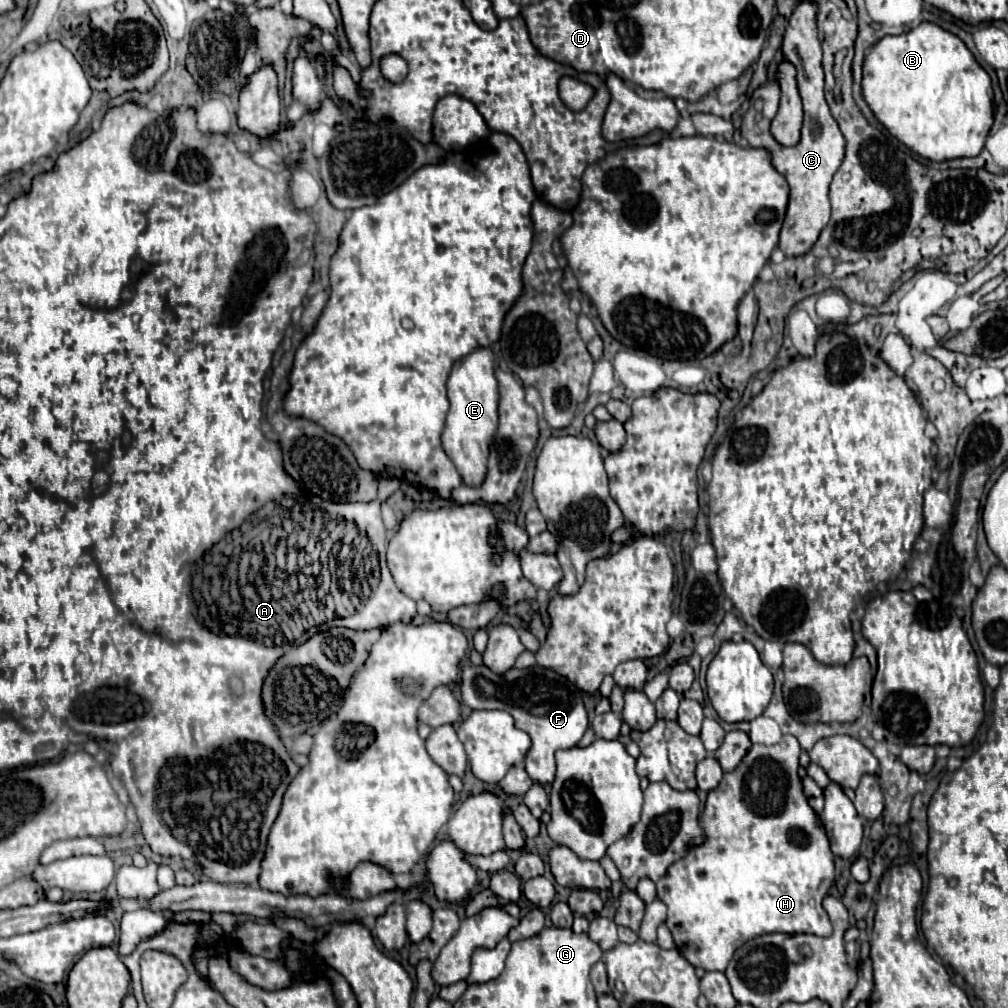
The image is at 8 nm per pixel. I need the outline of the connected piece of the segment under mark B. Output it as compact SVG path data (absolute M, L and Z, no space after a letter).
M930 22L874 44L864 60L862 92L890 134L932 162L980 154L992 126L990 76L958 36Z

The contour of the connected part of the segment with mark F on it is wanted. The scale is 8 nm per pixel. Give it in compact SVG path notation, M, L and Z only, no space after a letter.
M468 666L462 670L462 700L474 710L504 710L510 712L520 730L532 738L532 748L526 754L526 772L538 784L550 784L556 776L554 752L574 748L588 728L588 716L582 702L582 692L564 676L532 666L528 670L512 668L508 674L492 674L486 666Z

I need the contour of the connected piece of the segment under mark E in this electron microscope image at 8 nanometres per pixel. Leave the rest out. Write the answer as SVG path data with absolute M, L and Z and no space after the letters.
M478 348L458 360L446 382L450 412L442 432L442 448L454 462L466 486L480 486L488 474L488 454L498 430L498 382L494 378L494 354L490 348Z

